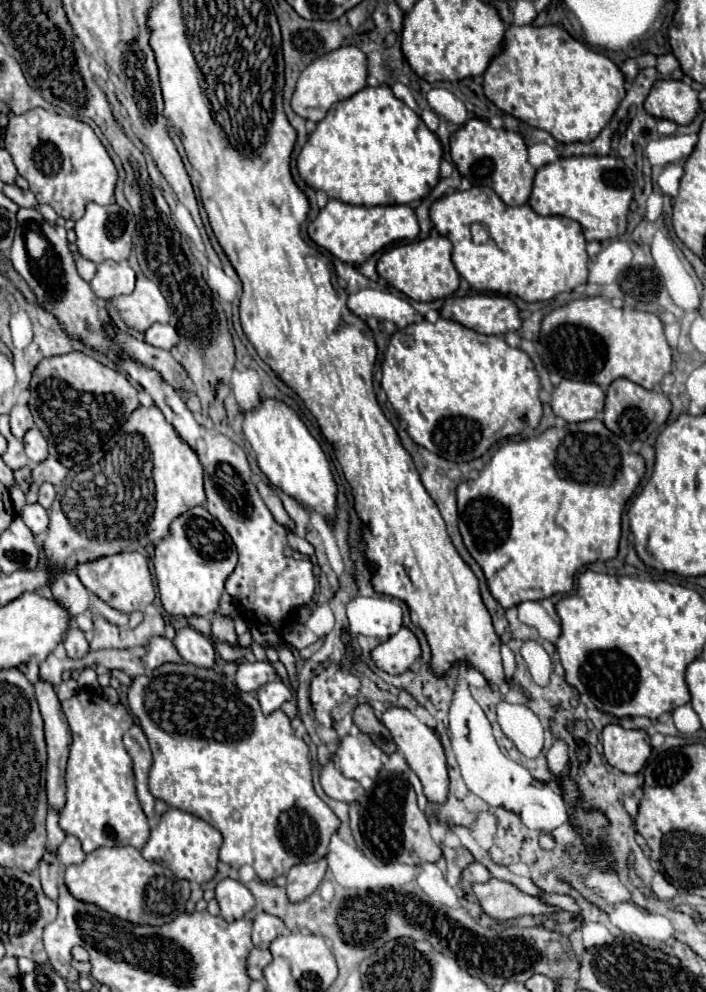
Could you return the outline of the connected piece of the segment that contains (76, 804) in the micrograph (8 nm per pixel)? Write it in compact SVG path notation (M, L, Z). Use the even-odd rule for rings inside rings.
M86 689L78 691L72 699L62 701L62 711L68 719L72 739L74 739L70 745L70 757L68 757L68 769L66 769L66 803L60 809L62 831L68 835L76 835L82 843L84 853L90 853L98 847L120 847L118 843L142 849L144 843L148 841L150 827L140 807L140 801L136 797L132 759L122 743L122 735L134 723L132 715L126 711L126 707L110 705L100 693L86 691Z

